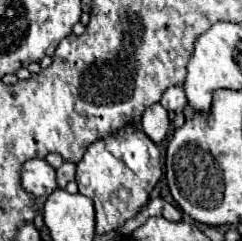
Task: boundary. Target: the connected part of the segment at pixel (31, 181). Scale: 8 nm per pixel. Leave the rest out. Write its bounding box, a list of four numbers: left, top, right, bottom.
[21,159,57,201]

